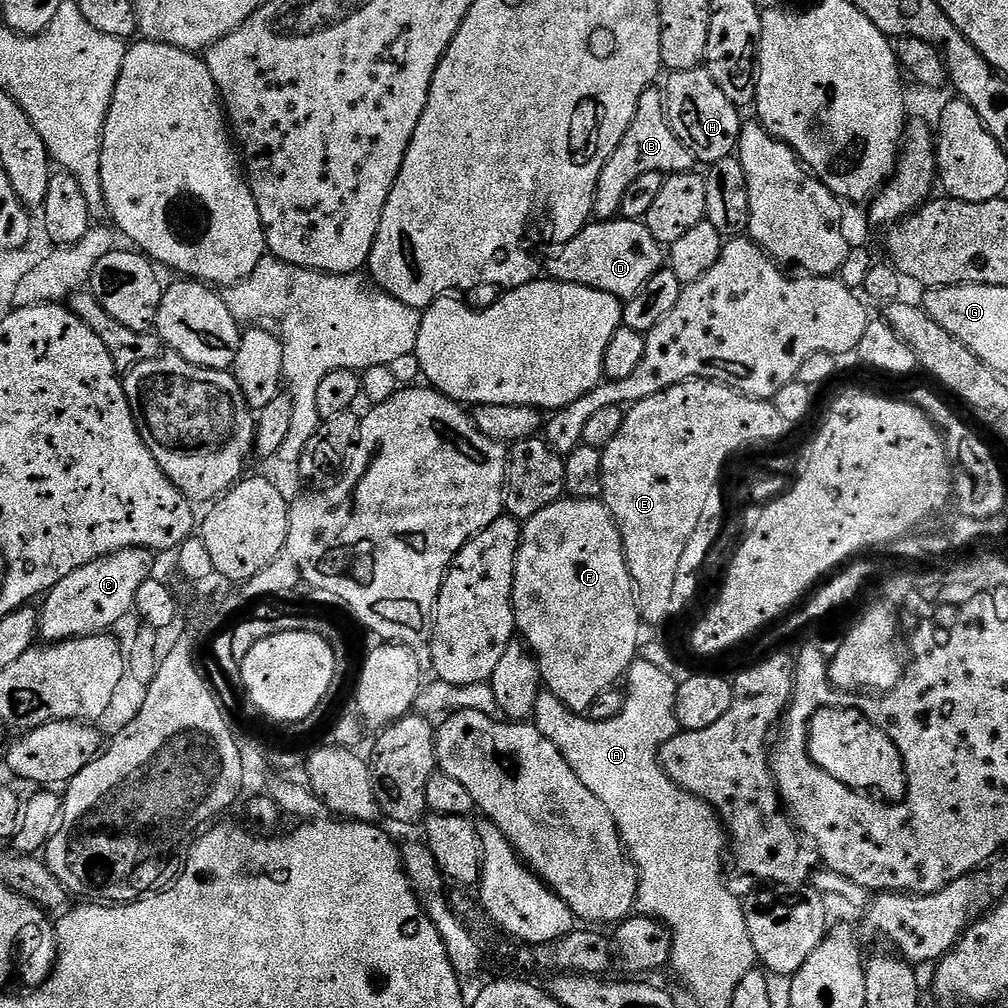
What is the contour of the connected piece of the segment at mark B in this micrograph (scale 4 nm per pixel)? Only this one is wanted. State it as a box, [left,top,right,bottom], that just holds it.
[593,87,697,221]

